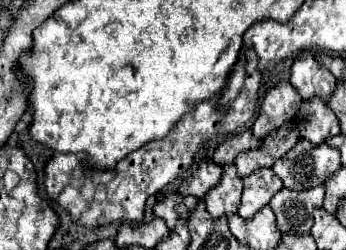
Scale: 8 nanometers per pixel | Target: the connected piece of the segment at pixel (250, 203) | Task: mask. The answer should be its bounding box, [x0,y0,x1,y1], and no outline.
[238,168,282,218]

